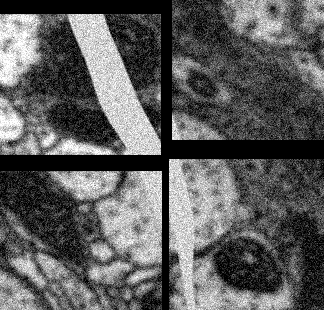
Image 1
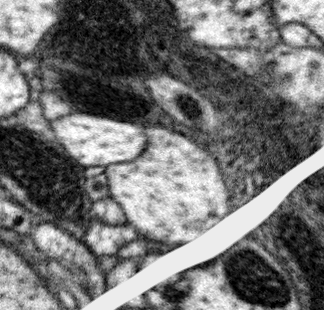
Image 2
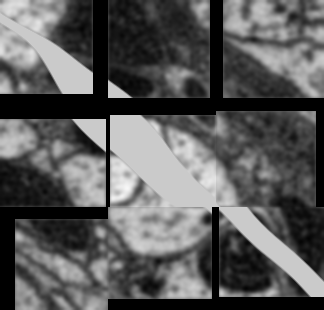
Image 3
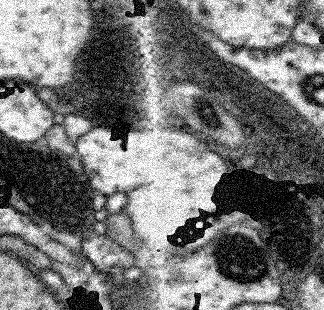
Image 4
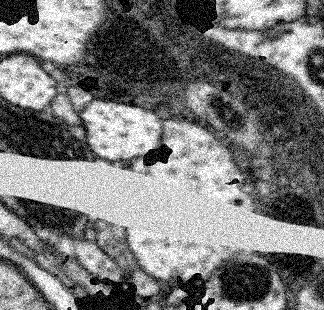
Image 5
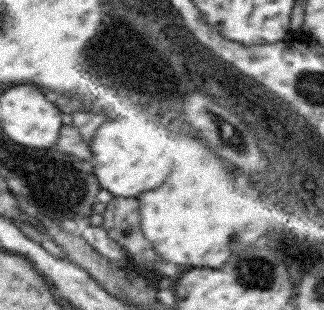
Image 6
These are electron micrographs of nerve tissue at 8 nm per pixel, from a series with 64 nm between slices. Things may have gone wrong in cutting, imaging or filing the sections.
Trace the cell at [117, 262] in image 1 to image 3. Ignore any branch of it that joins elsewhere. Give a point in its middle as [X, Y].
[107, 272]

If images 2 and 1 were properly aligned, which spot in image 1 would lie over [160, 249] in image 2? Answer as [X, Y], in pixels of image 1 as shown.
[152, 276]

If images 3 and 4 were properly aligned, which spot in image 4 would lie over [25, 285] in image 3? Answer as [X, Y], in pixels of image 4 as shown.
[25, 275]

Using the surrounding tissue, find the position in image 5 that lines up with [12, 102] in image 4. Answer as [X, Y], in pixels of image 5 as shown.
[16, 70]

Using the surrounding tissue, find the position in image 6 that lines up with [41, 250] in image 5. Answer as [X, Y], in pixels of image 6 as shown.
[51, 241]

